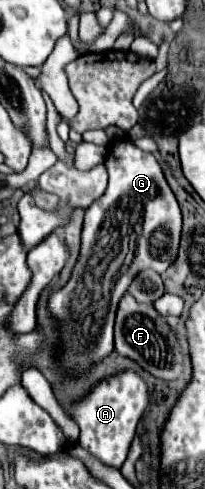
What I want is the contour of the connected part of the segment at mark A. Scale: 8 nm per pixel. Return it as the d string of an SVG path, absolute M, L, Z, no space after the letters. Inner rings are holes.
M123 371L95 385L91 393L73 409L75 421L81 429L81 435L79 435L81 447L87 449L91 455L95 455L99 461L103 461L105 465L119 469L127 459L129 445L135 437L137 423L147 407L147 401L149 401L147 385L133 371Z

